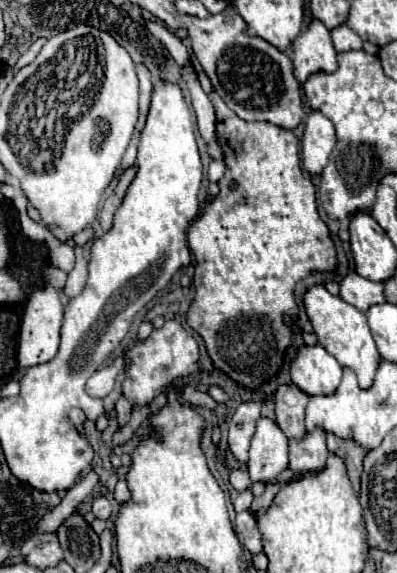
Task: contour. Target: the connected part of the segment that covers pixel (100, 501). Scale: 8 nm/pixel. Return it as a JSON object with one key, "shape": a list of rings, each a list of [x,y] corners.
{"shape":[[[95,497],[91,511],[99,519],[109,519],[111,517],[111,503],[105,497]]]}

